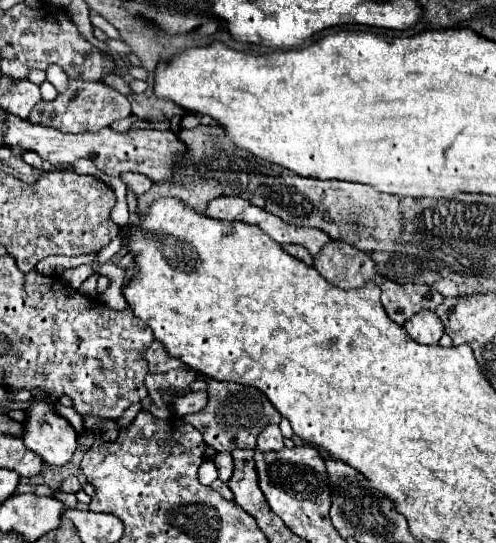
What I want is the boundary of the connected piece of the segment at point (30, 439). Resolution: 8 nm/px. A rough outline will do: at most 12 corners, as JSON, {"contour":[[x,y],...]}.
{"contour":[[50,402],[24,412],[22,440],[50,468],[78,448],[72,424]]}

